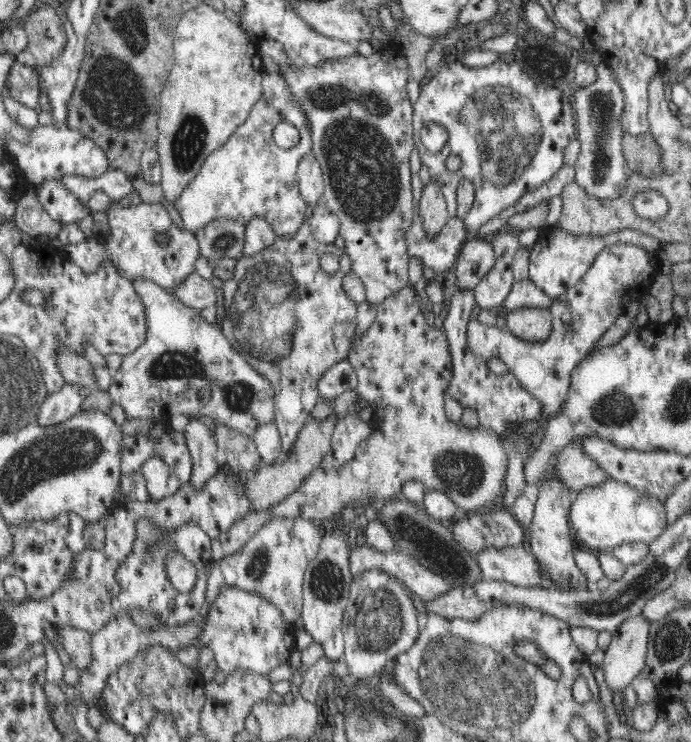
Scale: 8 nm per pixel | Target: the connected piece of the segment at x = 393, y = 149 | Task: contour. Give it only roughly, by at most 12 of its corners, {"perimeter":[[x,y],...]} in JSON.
{"perimeter":[[402,52],[291,66],[365,300],[408,285]]}

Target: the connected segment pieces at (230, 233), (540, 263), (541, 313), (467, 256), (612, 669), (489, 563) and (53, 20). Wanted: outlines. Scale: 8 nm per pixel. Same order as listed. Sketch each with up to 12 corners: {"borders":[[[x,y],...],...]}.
{"borders":[[[218,219],[194,232],[199,255],[242,256],[244,224]],[[543,229],[529,278],[556,300],[611,243]],[[549,308],[507,311],[515,337],[542,342],[555,321]],[[468,238],[455,264],[458,289],[474,290],[494,263],[488,238]],[[643,613],[612,633],[606,685],[618,700],[646,664],[650,625]],[[488,547],[476,559],[484,581],[547,586],[524,547]],[[47,5],[20,24],[40,68],[56,60],[67,36],[62,12]]]}

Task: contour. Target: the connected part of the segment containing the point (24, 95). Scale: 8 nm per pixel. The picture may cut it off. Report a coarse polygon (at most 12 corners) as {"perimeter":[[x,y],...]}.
{"perimeter":[[14,62],[6,80],[12,98],[35,109],[40,81],[34,67]]}

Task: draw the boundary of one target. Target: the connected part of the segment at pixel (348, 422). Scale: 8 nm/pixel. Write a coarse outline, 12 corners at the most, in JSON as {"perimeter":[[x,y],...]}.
{"perimeter":[[353,414],[334,427],[331,451],[334,466],[352,461],[355,448],[370,437],[368,421]]}

